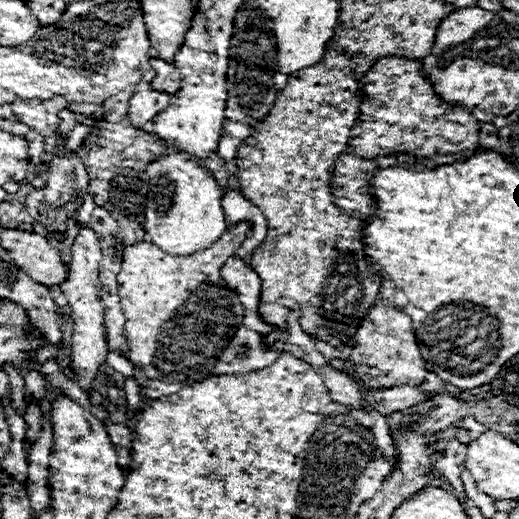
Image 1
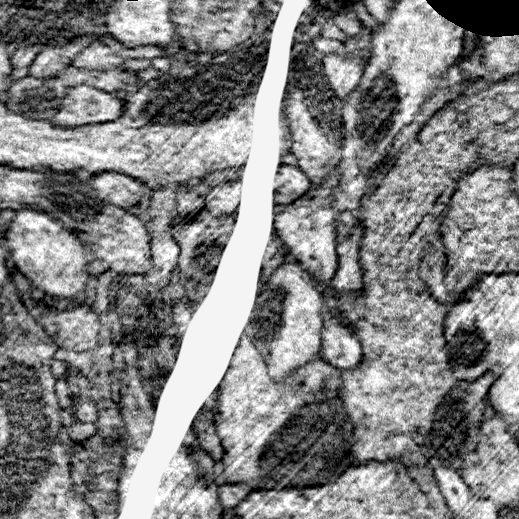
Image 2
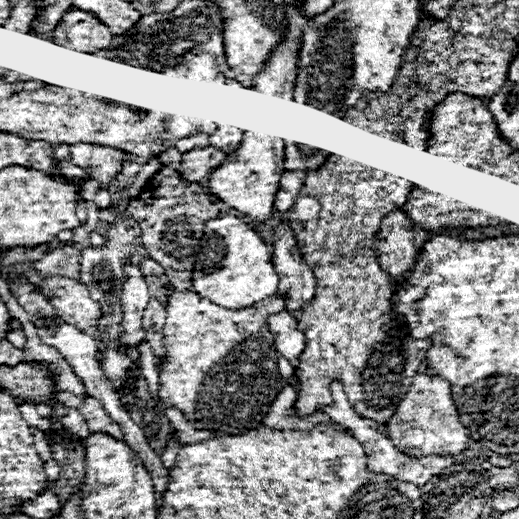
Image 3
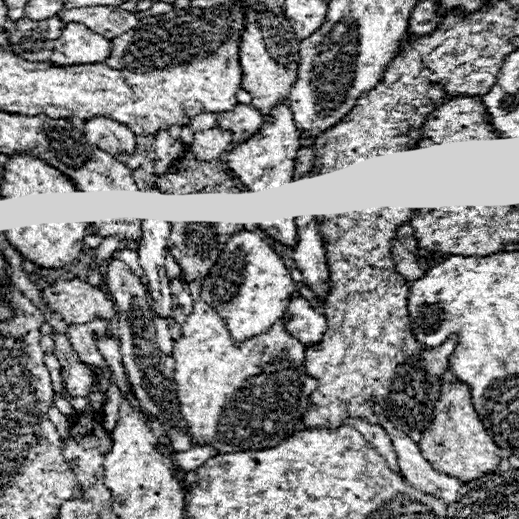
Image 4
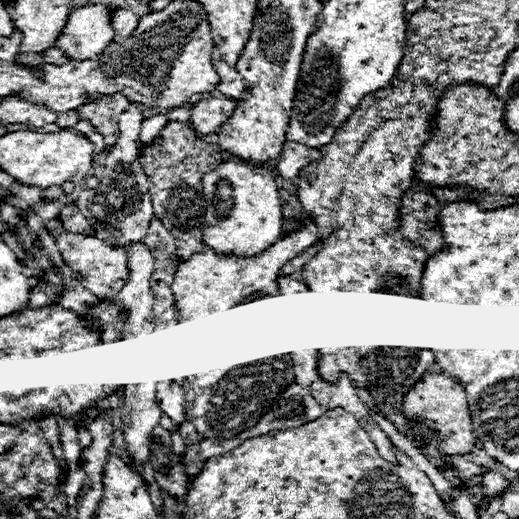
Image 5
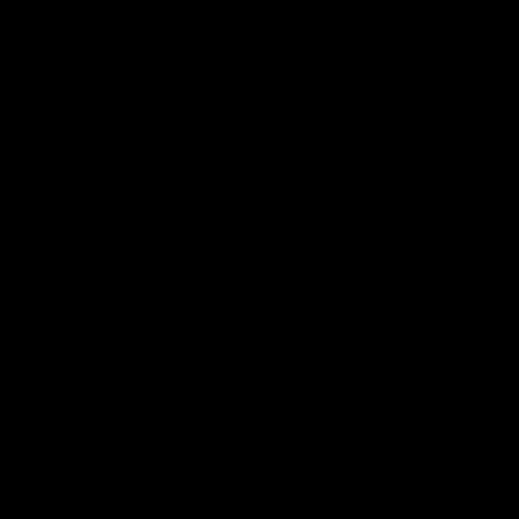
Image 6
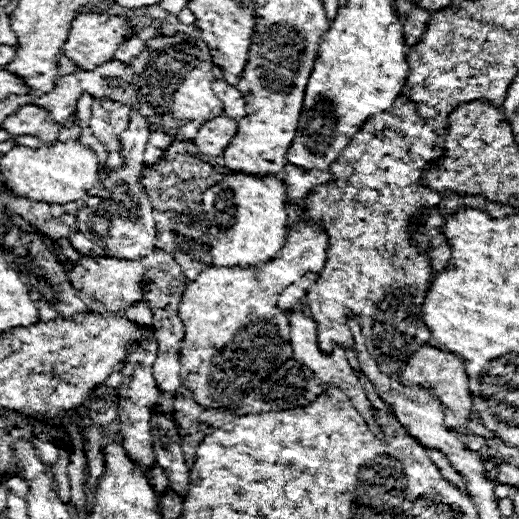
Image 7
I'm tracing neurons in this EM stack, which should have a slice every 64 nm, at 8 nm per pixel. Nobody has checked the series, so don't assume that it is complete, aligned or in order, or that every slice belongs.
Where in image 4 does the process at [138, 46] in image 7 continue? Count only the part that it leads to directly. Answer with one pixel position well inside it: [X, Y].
[110, 23]

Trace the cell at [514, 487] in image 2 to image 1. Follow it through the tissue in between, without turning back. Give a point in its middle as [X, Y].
[386, 354]

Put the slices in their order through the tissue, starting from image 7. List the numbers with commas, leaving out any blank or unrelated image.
7, 5, 1, 3, 4, 2

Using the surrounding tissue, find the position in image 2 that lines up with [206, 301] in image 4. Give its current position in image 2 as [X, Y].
[252, 333]

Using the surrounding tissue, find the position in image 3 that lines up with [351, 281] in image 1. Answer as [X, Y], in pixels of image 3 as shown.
[397, 348]

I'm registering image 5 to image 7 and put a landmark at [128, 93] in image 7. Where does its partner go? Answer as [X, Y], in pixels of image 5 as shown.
[126, 76]

